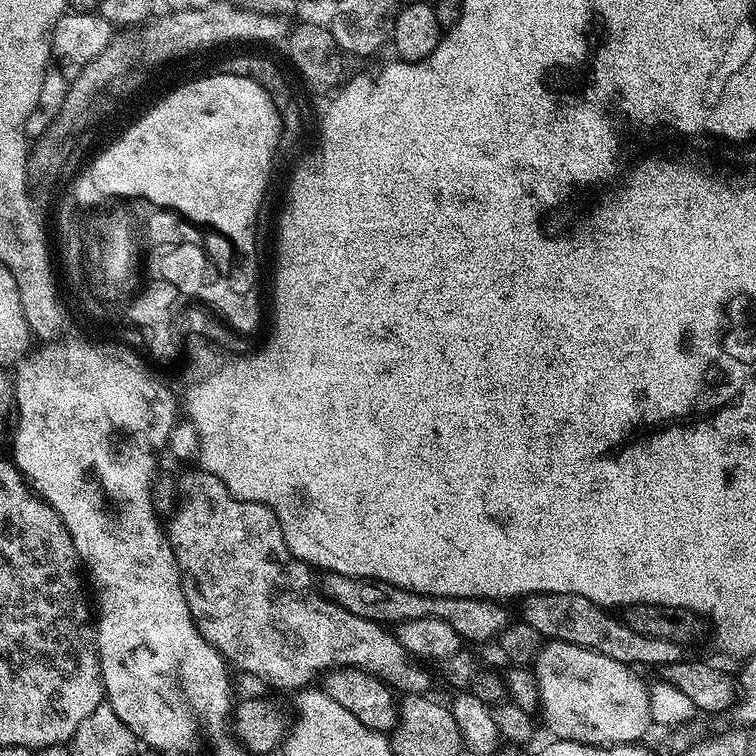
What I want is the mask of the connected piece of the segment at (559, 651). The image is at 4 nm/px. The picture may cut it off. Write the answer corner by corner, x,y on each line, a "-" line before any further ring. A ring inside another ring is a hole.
561,640
545,643
534,663
536,681
540,691
542,717
548,728
559,739
573,740
579,744
597,746
615,746
618,744
635,744
643,741
648,728
653,727
650,710
649,685
640,681
639,671
629,665
618,662
614,658
606,658
606,654
598,654
593,648
583,648
577,644
567,644

